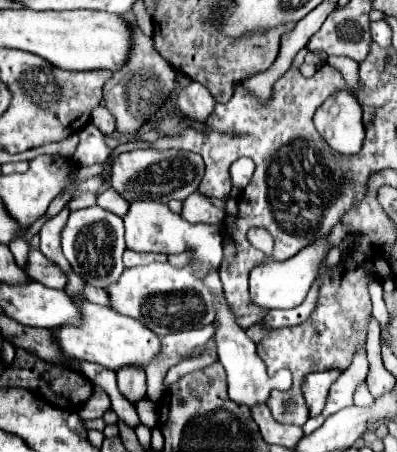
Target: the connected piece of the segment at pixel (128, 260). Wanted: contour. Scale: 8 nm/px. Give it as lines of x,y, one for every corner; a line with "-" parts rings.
125,250
125,254
123,254
123,264
125,266
137,266
137,264
150,264
153,262
164,263
167,259
168,257
165,254
139,254
139,252
133,252
133,250

